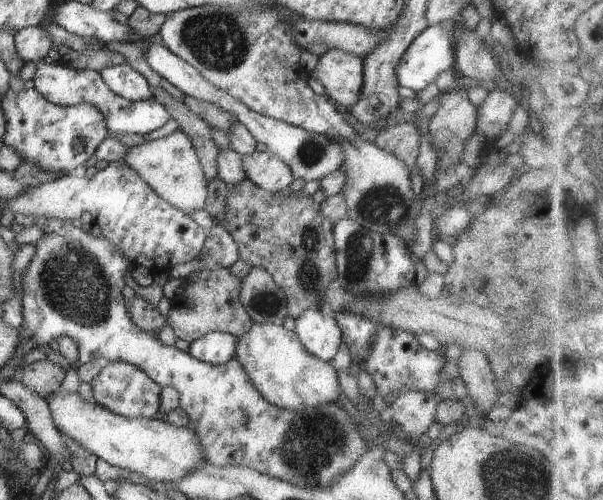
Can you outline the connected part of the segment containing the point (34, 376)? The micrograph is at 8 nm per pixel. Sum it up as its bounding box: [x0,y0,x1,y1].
[18,360,66,398]

